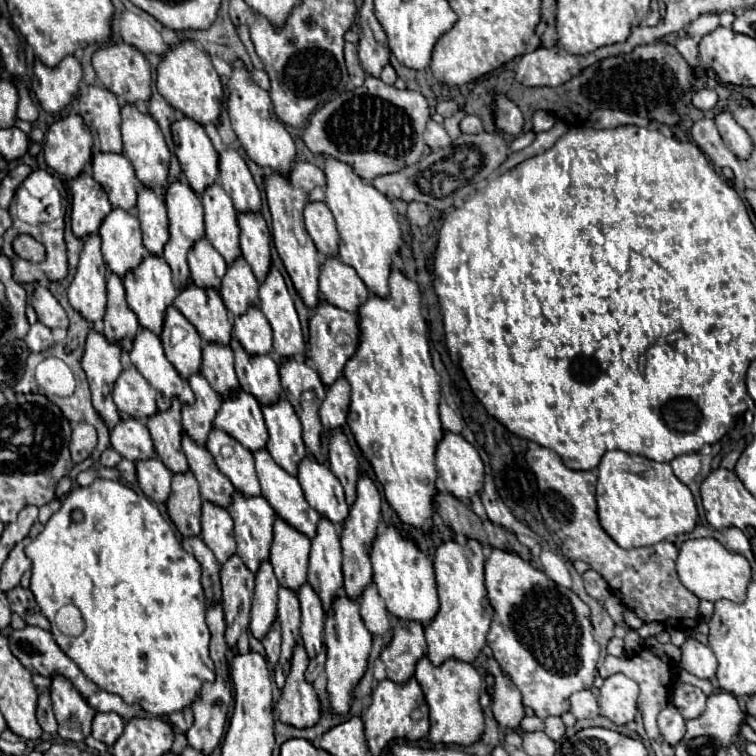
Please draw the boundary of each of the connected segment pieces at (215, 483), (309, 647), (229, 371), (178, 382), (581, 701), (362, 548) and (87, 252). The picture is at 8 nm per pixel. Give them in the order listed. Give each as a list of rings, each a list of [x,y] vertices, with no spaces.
[[[183,433],[181,443],[183,443],[185,457],[189,461],[189,469],[199,481],[201,497],[221,507],[227,507],[231,503],[231,495],[235,487],[231,487],[231,481],[215,467],[213,455],[203,445],[195,443],[187,433]]]
[[[309,583],[301,585],[299,589],[301,609],[300,636],[309,659],[313,659],[323,649],[323,623],[325,623],[325,609],[319,595],[313,591]]]
[[[207,343],[203,347],[201,375],[219,395],[229,395],[235,391],[239,381],[233,371],[233,351],[219,343]]]
[[[143,327],[135,335],[133,347],[129,351],[129,359],[157,391],[157,407],[161,411],[171,405],[171,397],[177,397],[183,403],[193,403],[195,397],[189,383],[167,361],[161,341],[153,331]]]
[[[583,689],[583,691],[577,691],[569,697],[569,703],[571,703],[571,713],[577,717],[577,719],[589,719],[589,717],[595,717],[599,713],[599,705],[597,705],[597,699],[595,695],[589,691],[589,689]]]
[[[367,473],[359,475],[357,481],[357,497],[355,503],[349,507],[349,515],[343,521],[341,527],[341,547],[343,547],[343,581],[345,581],[345,591],[349,597],[359,597],[361,591],[371,583],[373,571],[371,571],[371,561],[369,561],[369,553],[371,553],[371,541],[375,537],[377,525],[379,525],[379,517],[381,517],[381,499],[379,499],[379,491],[375,487],[375,483],[371,481],[371,477]]]
[[[91,233],[85,237],[77,273],[67,289],[71,307],[89,323],[103,319],[105,315],[105,281],[107,265],[101,255],[101,239],[97,233]]]

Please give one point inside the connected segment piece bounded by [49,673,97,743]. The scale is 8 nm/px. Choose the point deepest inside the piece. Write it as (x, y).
(74, 715)

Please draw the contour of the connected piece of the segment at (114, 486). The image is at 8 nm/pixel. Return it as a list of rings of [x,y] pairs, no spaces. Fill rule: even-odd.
[[[95,479],[89,487],[77,487],[75,491],[69,493],[69,497],[65,497],[61,509],[51,515],[45,529],[25,547],[25,553],[33,561],[31,591],[35,595],[37,605],[41,607],[41,613],[51,621],[51,625],[53,625],[57,609],[63,605],[73,603],[83,613],[85,631],[79,637],[71,637],[71,641],[69,641],[69,637],[63,635],[59,629],[51,629],[51,633],[55,635],[55,643],[77,663],[77,667],[85,673],[85,677],[91,679],[93,683],[97,683],[101,689],[119,695],[129,705],[133,705],[133,703],[139,705],[147,715],[161,717],[161,715],[171,715],[171,713],[177,713],[177,711],[191,707],[191,703],[195,699],[199,699],[199,691],[201,691],[203,683],[215,681],[215,665],[211,663],[211,657],[209,657],[211,635],[209,635],[209,629],[205,623],[205,595],[203,595],[203,587],[201,587],[201,567],[193,555],[187,555],[183,551],[172,522],[165,521],[156,504],[147,499],[145,495],[135,493],[131,487],[123,485],[121,481],[109,481],[109,479]],[[73,509],[83,511],[81,521],[71,519]]]

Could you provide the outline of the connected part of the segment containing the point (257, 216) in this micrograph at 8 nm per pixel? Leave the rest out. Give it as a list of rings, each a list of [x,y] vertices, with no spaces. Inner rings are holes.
[[[259,211],[239,213],[237,223],[241,229],[241,237],[239,237],[241,253],[251,265],[255,277],[263,281],[271,263],[271,249],[269,249],[271,233],[267,229],[267,223]]]

